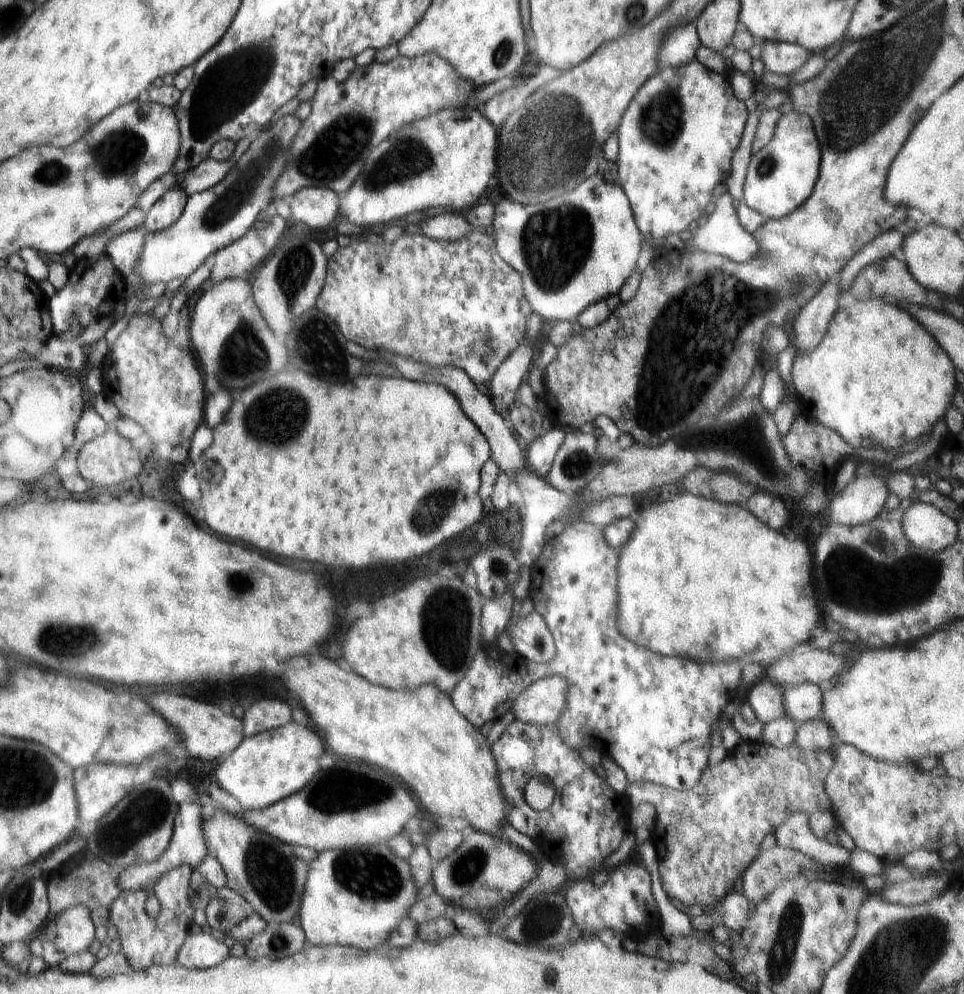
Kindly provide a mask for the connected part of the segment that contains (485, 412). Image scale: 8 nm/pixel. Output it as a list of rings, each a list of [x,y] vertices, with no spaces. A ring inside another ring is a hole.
[[[386,354],[390,358],[390,363],[394,365],[401,376],[408,380],[415,380],[416,382],[427,382],[432,384],[439,384],[448,388],[451,394],[457,398],[458,402],[464,414],[480,429],[480,432],[486,437],[491,450],[491,459],[496,462],[498,468],[504,471],[510,478],[511,482],[514,482],[516,478],[516,472],[520,468],[525,468],[525,454],[520,449],[518,442],[514,439],[511,428],[508,426],[506,420],[504,420],[492,406],[491,396],[487,396],[480,392],[476,387],[476,384],[470,380],[464,370],[455,368],[454,366],[422,366],[422,364],[416,364],[412,360],[406,360],[406,358],[396,356],[396,354]]]

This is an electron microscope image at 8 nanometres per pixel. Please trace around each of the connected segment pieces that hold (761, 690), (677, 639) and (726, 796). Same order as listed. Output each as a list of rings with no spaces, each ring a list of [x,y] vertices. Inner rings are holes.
[[[765,676],[748,688],[747,702],[750,703],[760,722],[766,724],[785,715],[783,692],[776,682],[772,682]]]
[[[679,492],[678,496],[672,500],[658,500],[648,508],[640,508],[636,520],[636,528],[634,528],[630,540],[619,549],[618,586],[616,586],[616,594],[618,594],[616,626],[622,632],[622,636],[628,638],[630,642],[650,648],[652,652],[658,654],[694,659],[702,664],[722,661],[742,663],[751,660],[768,666],[794,648],[802,649],[803,645],[813,638],[812,628],[815,629],[825,624],[825,619],[822,624],[818,622],[818,608],[814,604],[814,594],[812,594],[812,586],[810,586],[810,554],[808,554],[806,544],[802,540],[790,541],[781,531],[772,530],[764,522],[758,520],[747,508],[708,500],[689,492]]]
[[[742,741],[738,743],[738,746],[728,752],[725,759],[716,764],[710,764],[706,767],[706,770],[702,773],[702,778],[698,781],[698,784],[690,790],[679,791],[671,789],[660,784],[633,782],[628,783],[625,789],[624,796],[626,796],[629,802],[633,805],[637,803],[648,802],[654,806],[656,811],[656,822],[650,836],[650,841],[653,844],[656,854],[658,856],[658,869],[660,873],[660,879],[662,882],[662,888],[672,900],[680,900],[684,906],[710,906],[710,904],[716,905],[729,892],[733,891],[734,882],[736,879],[743,876],[744,871],[758,858],[759,848],[764,837],[770,832],[776,832],[777,828],[790,816],[793,812],[803,812],[804,814],[814,814],[814,812],[822,812],[824,810],[832,810],[832,802],[826,794],[824,781],[830,772],[832,766],[834,766],[834,753],[833,750],[800,750],[798,746],[790,745],[789,747],[776,748],[775,746],[764,744],[759,741]]]

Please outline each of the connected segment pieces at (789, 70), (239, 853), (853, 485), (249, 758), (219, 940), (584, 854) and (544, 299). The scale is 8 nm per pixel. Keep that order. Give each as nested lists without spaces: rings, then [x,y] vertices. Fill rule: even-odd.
[[[765,40],[760,58],[766,71],[792,76],[802,68],[810,55],[811,53],[800,45]]]
[[[218,810],[212,816],[212,820],[204,819],[204,834],[208,844],[208,855],[212,855],[223,866],[227,876],[227,886],[244,898],[263,922],[290,923],[294,920],[294,916],[300,912],[300,902],[306,884],[306,872],[308,872],[308,863],[296,856],[294,845],[284,844],[264,834],[262,830],[244,824],[235,812],[227,810]]]
[[[856,474],[829,503],[831,522],[856,526],[870,522],[885,508],[889,490],[881,478],[873,474]]]
[[[291,720],[284,726],[259,732],[250,738],[243,738],[224,762],[214,764],[216,766],[216,780],[220,788],[235,798],[243,810],[264,809],[282,798],[300,792],[306,784],[310,784],[314,774],[323,767],[324,748],[322,748],[320,738],[314,732],[316,732],[315,727],[308,728],[308,726],[302,726]]]
[[[216,933],[188,935],[178,950],[177,962],[185,967],[207,969],[218,966],[230,954],[223,937]]]
[[[514,720],[490,748],[498,766],[500,790],[510,808],[507,821],[532,840],[561,845],[560,856],[568,861],[564,868],[569,883],[592,878],[604,859],[618,850],[624,835],[629,832],[626,826],[619,826],[622,816],[617,805],[618,794],[606,779],[598,777],[595,769],[584,762],[580,750],[570,748],[562,740],[556,724],[540,726]],[[530,770],[534,770],[534,775],[550,780],[556,788],[554,802],[548,810],[536,812],[524,798],[524,787],[532,774]]]
[[[600,174],[590,176],[586,182],[578,184],[572,192],[562,194],[562,198],[552,198],[550,202],[544,202],[544,204],[540,204],[540,206],[520,206],[517,202],[510,202],[510,200],[502,198],[502,200],[498,202],[498,206],[495,206],[492,228],[493,236],[496,240],[496,250],[498,251],[500,258],[521,275],[522,288],[524,288],[526,300],[528,301],[528,304],[530,304],[532,311],[540,316],[540,318],[544,320],[554,320],[554,322],[573,322],[578,314],[580,314],[587,306],[611,295],[616,296],[618,292],[620,292],[622,286],[624,286],[626,279],[636,268],[638,254],[640,254],[640,248],[643,244],[643,236],[636,226],[632,207],[630,206],[623,188],[621,185],[616,184],[616,182],[607,182]]]

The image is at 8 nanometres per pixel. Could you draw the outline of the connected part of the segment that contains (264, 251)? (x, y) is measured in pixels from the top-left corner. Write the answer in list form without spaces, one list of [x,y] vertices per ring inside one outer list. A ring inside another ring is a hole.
[[[278,214],[273,218],[268,226],[252,226],[238,242],[215,252],[208,285],[222,280],[244,279],[252,266],[258,266],[274,250],[280,234],[286,230],[286,222]]]

